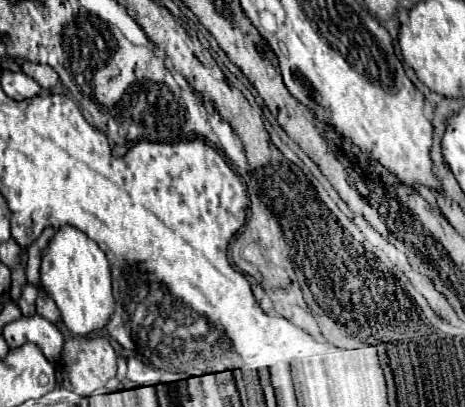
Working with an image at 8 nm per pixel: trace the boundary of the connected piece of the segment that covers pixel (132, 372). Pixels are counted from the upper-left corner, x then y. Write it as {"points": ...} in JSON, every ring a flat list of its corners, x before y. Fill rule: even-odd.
{"points":[[129,357,127,359,127,365,129,365,129,371,127,371,127,377,139,385,157,385,159,379,161,379,161,371,159,369,153,369,149,365,145,365,143,361,137,357]]}

